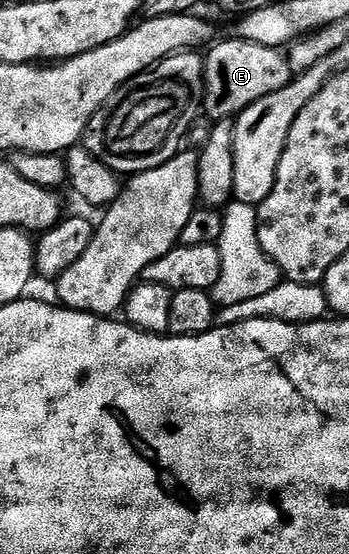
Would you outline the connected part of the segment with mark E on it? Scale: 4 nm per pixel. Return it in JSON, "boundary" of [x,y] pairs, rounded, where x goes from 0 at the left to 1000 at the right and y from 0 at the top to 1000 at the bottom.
{"boundary":[[[691,70],[670,74],[616,72],[587,90],[579,114],[579,186],[582,206],[602,209],[605,220],[679,215],[722,186],[825,157],[837,144],[828,105],[808,88],[756,85]]]}

